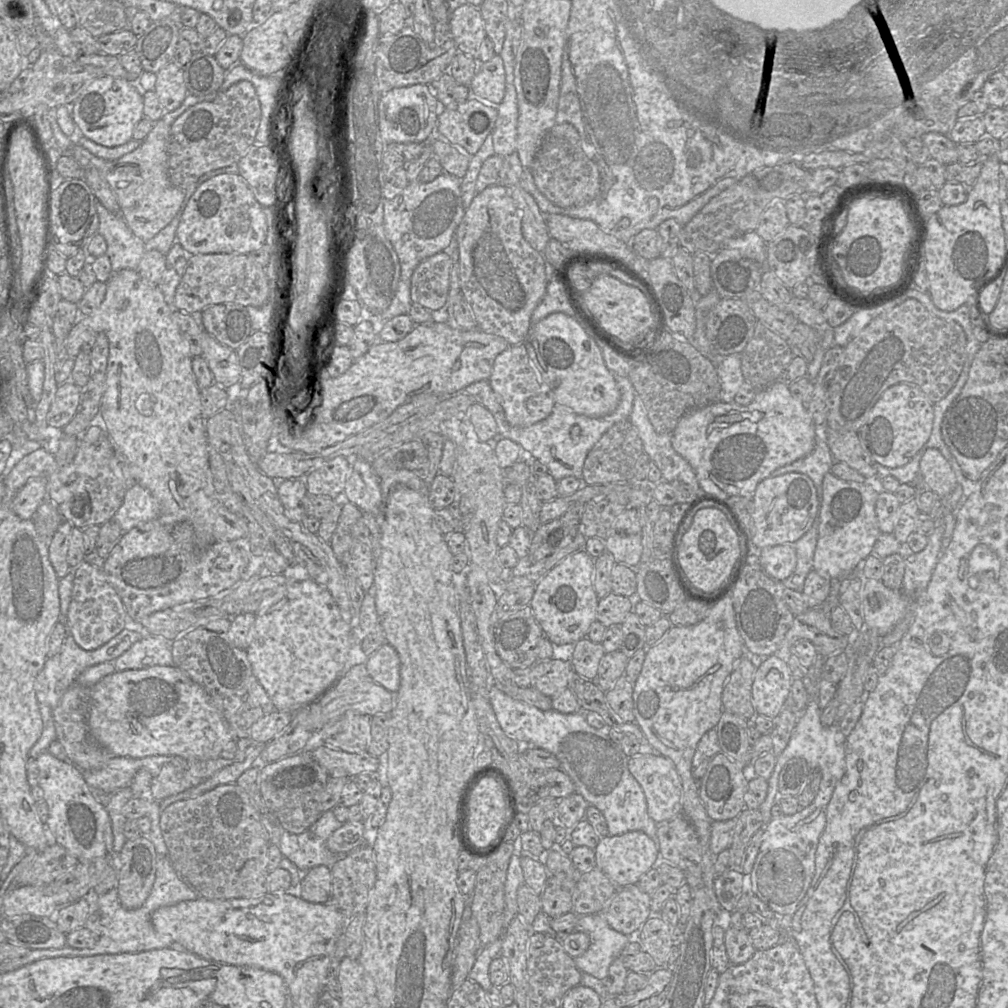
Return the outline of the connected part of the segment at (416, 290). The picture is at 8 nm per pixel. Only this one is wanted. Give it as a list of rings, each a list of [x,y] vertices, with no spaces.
[[[445,252],[436,253],[419,263],[410,280],[413,303],[430,311],[441,310],[448,298],[453,261]]]

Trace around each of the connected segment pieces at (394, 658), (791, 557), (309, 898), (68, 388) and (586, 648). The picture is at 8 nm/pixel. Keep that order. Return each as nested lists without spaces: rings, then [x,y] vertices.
[[[386,643],[365,662],[372,679],[386,690],[396,693],[400,686],[400,658],[396,649]]]
[[[794,543],[776,545],[756,549],[754,544],[751,547],[751,554],[757,552],[759,562],[764,571],[772,578],[783,581],[795,570],[797,554]]]
[[[327,866],[309,869],[300,881],[300,897],[310,903],[327,903],[331,896],[331,889],[331,869]]]
[[[72,381],[59,384],[48,411],[46,422],[57,428],[64,428],[76,415],[81,403],[81,388]]]
[[[587,637],[582,638],[574,644],[570,662],[574,673],[586,679],[595,680],[600,660],[605,653],[601,643],[594,643]]]

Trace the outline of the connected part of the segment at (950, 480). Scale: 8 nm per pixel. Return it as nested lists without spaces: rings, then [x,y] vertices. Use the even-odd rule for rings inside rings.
[[[927,448],[920,460],[919,474],[927,487],[939,496],[947,496],[958,486],[949,461],[935,448]]]

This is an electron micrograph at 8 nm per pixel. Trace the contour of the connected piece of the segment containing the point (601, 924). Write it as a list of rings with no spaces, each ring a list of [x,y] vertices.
[[[600,913],[579,916],[574,931],[587,933],[590,937],[590,945],[586,952],[573,958],[582,972],[580,984],[593,989],[602,999],[607,998],[609,995],[602,979],[607,976],[613,960],[620,955],[633,938],[612,929]]]

